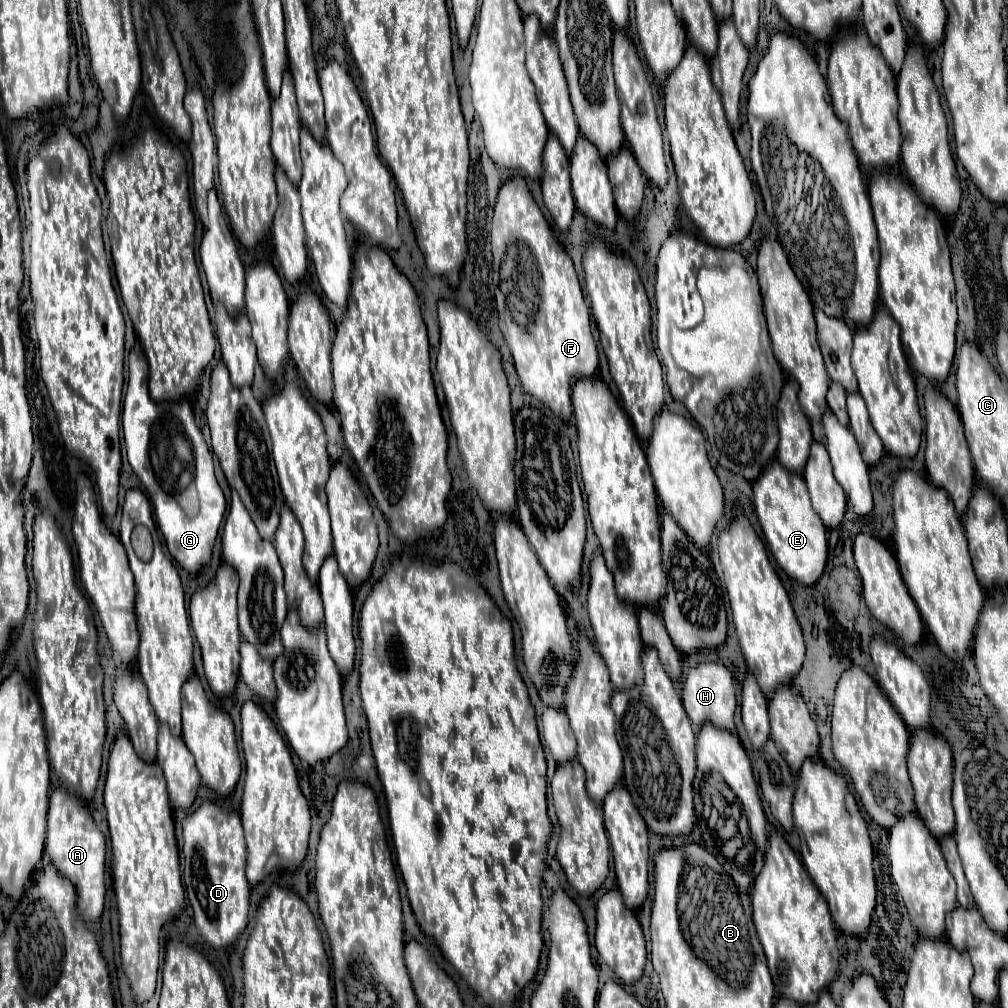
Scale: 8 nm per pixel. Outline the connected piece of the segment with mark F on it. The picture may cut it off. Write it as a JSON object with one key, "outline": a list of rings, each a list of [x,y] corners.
{"outline":[[[520,176],[512,178],[500,188],[494,206],[490,238],[492,238],[492,256],[496,274],[506,254],[506,246],[512,242],[524,242],[538,260],[542,276],[538,320],[528,328],[516,324],[512,320],[510,310],[506,308],[506,302],[498,298],[500,330],[510,346],[510,354],[514,358],[514,368],[518,372],[522,390],[540,400],[542,404],[546,404],[562,420],[568,420],[572,416],[572,402],[570,402],[572,382],[578,376],[590,378],[596,374],[598,350],[590,328],[590,308],[584,302],[580,282],[574,272],[574,264],[570,256],[564,252],[564,248],[552,236],[550,226],[542,216],[540,208],[536,206],[524,178]]]}

